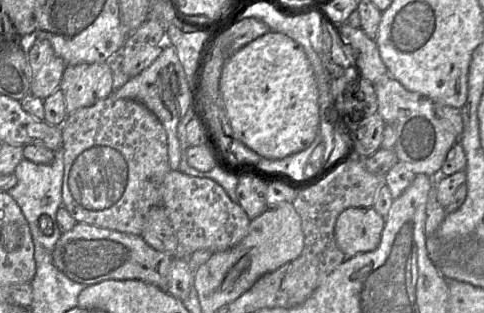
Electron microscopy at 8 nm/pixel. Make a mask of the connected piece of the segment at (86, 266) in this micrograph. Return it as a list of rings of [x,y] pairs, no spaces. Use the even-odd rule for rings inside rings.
[[[76,223],[71,230],[61,234],[53,249],[52,261],[69,279],[85,285],[111,279],[141,280],[167,291],[172,257],[149,246],[140,235]]]

